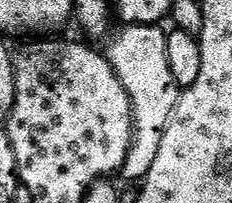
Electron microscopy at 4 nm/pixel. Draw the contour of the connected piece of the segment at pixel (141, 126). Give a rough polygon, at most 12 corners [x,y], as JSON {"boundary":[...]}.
{"boundary":[[132,24],[105,55],[129,94],[135,138],[122,179],[142,182],[181,89],[167,32]]}

